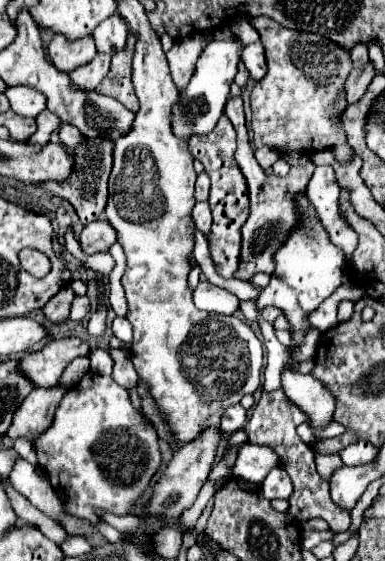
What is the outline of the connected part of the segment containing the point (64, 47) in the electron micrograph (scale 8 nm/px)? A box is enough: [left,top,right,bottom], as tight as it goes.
[48,36,96,74]

